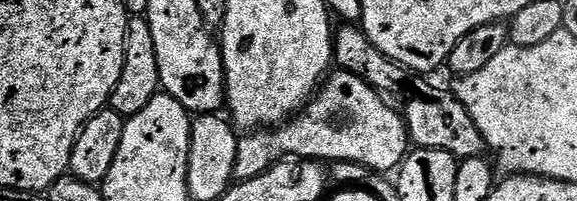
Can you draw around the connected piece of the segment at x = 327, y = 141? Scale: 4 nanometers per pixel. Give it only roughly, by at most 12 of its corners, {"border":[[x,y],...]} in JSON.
{"border":[[337,69],[276,129],[238,138],[238,183],[286,157],[393,173],[400,110]]}

